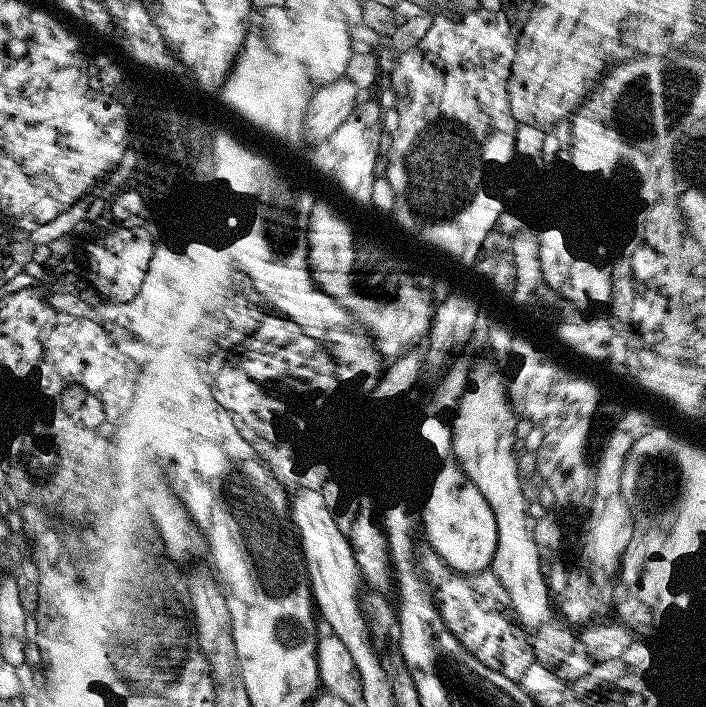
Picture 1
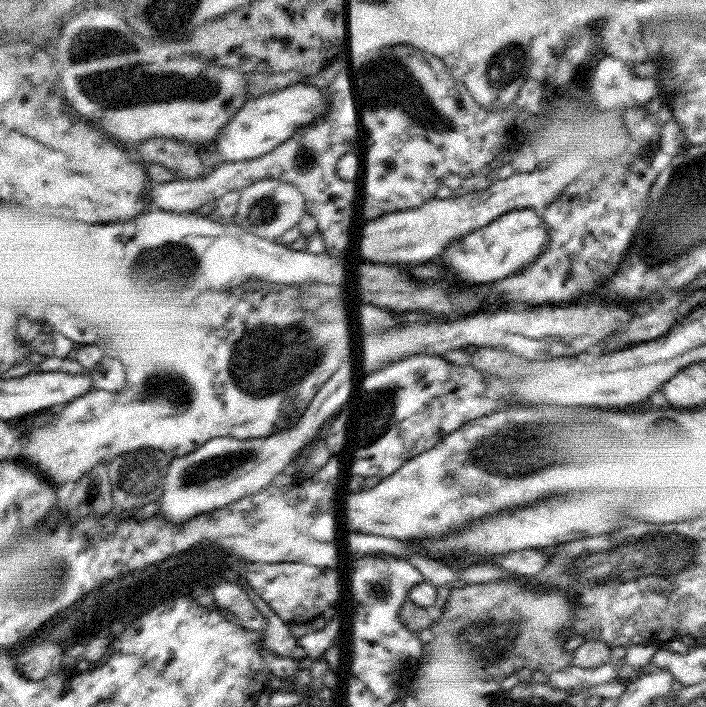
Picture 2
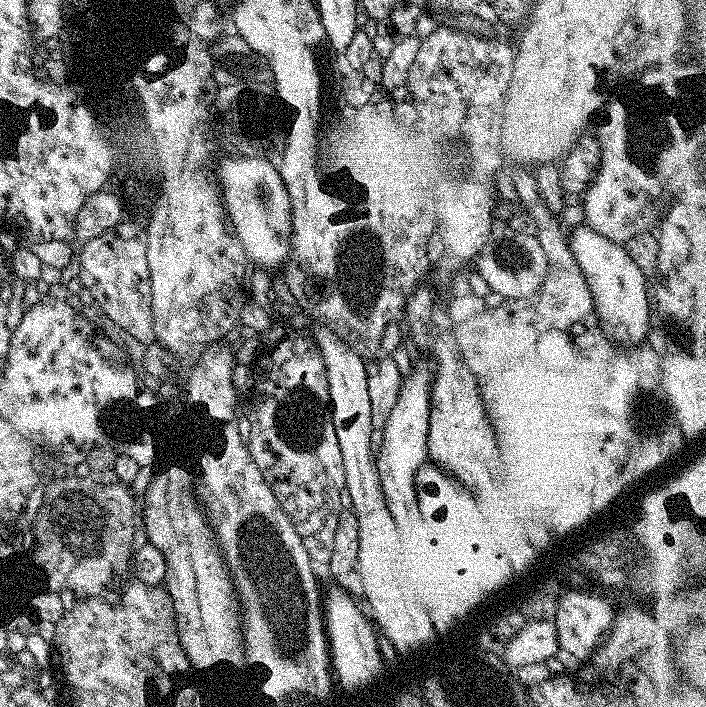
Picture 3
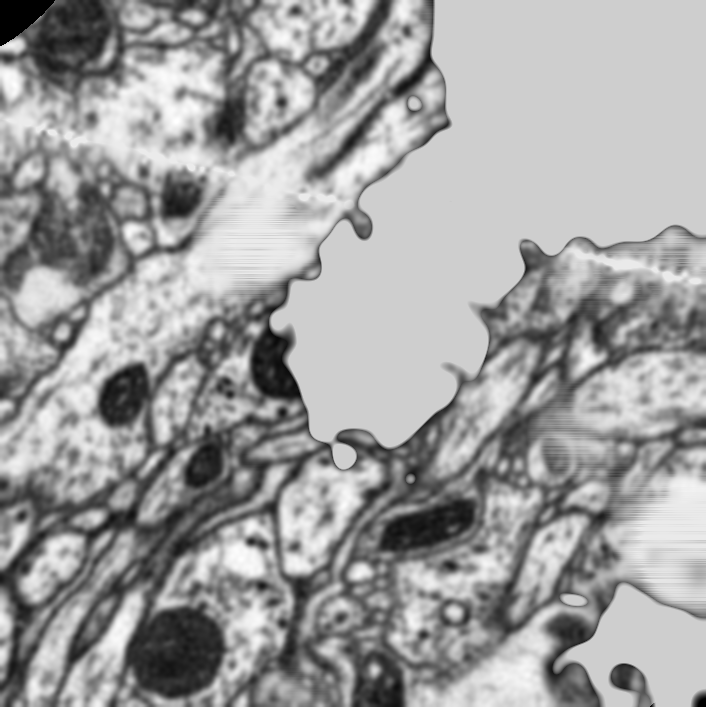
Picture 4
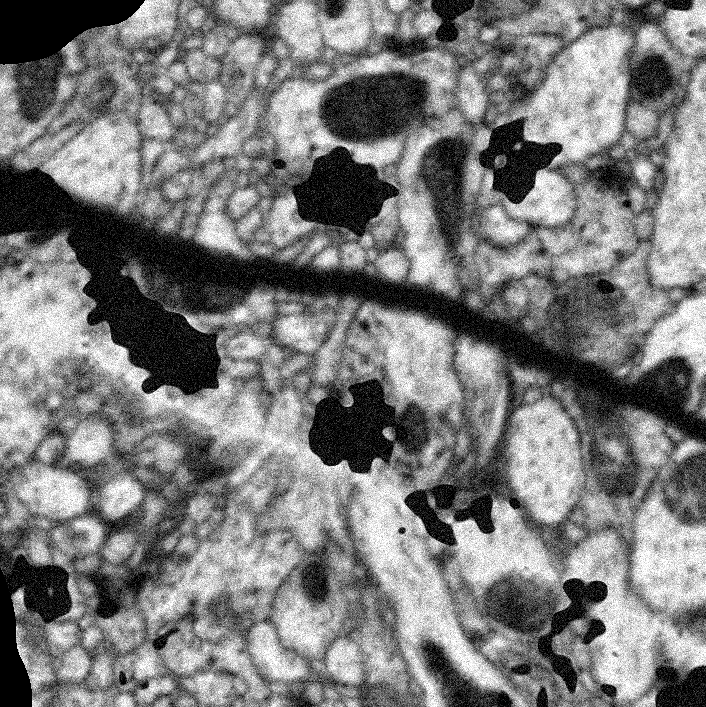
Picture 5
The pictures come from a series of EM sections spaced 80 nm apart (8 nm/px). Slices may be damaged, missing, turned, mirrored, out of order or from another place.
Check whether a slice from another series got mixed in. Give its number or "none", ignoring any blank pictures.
5

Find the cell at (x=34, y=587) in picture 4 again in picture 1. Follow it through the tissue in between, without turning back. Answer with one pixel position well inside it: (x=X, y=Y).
(x=337, y=666)

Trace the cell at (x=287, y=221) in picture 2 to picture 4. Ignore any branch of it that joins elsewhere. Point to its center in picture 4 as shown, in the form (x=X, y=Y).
(x=551, y=460)

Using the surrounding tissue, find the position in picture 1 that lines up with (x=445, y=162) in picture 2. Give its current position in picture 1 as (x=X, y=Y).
(x=566, y=422)

